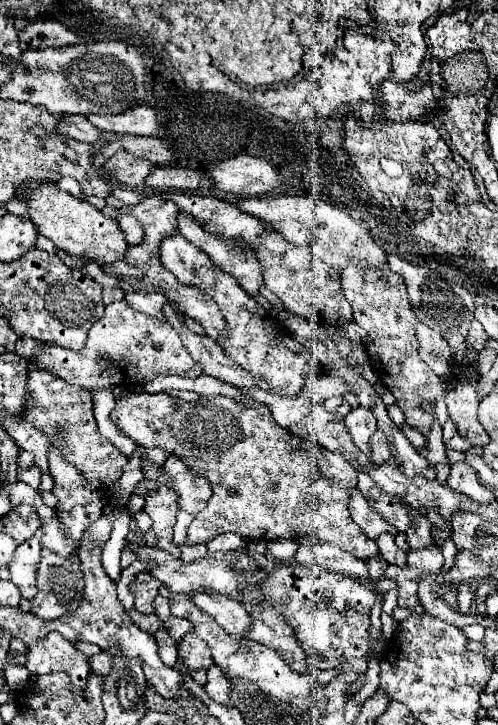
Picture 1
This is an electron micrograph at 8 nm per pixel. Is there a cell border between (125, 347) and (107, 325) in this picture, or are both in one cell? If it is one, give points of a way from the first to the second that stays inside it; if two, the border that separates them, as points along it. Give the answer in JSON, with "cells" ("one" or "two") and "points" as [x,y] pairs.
{"cells":"one","points":[[118,336]]}

